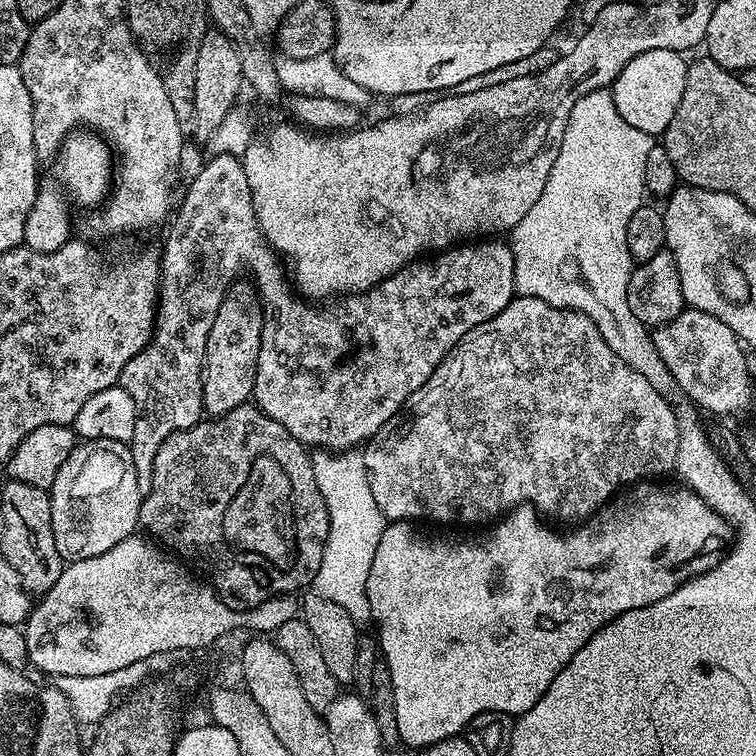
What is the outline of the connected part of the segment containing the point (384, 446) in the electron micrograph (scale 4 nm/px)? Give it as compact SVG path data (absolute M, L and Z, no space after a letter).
M516 296L494 318L482 322L465 334L411 400L399 412L395 412L372 435L372 439L363 445L364 469L368 471L374 502L378 502L384 519L388 522L433 520L436 524L484 524L487 520L495 521L520 504L527 504L539 509L549 521L561 520L564 523L561 525L576 526L595 516L625 486L644 482L649 478L663 477L660 476L663 472L671 473L675 469L680 422L676 419L675 407L671 403L668 405L668 400L665 393L650 386L650 382L646 382L646 378L642 378L638 370L622 362L622 358L618 358L614 350L610 350L598 326L584 312L576 312L572 308L555 308L538 298Z

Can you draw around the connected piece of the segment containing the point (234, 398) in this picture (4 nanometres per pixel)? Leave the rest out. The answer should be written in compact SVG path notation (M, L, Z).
M244 278L233 282L222 298L222 306L218 306L218 314L214 314L214 326L210 326L210 338L206 338L200 385L204 412L209 417L221 416L252 400L258 350L262 342L263 312L257 289L251 288Z

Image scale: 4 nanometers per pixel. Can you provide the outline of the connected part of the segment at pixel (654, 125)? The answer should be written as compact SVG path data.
M648 50L626 64L610 91L612 103L624 121L651 136L663 135L685 90L688 62L681 52Z

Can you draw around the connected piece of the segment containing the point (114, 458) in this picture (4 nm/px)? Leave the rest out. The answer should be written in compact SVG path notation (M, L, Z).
M84 440L77 443L76 449L66 458L66 462L62 462L54 478L50 499L54 546L58 546L58 554L65 562L95 558L98 554L106 554L110 546L118 546L118 542L137 531L140 523L142 480L136 474L129 445L122 440Z

